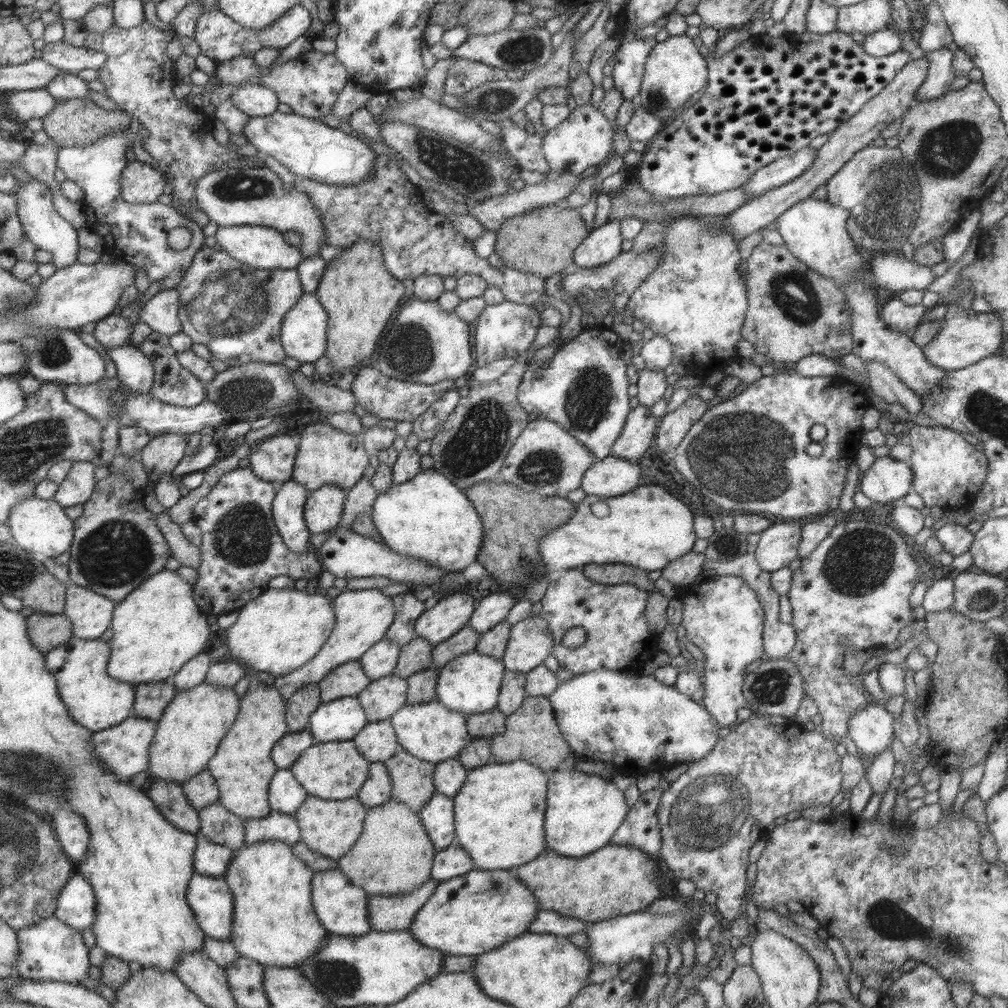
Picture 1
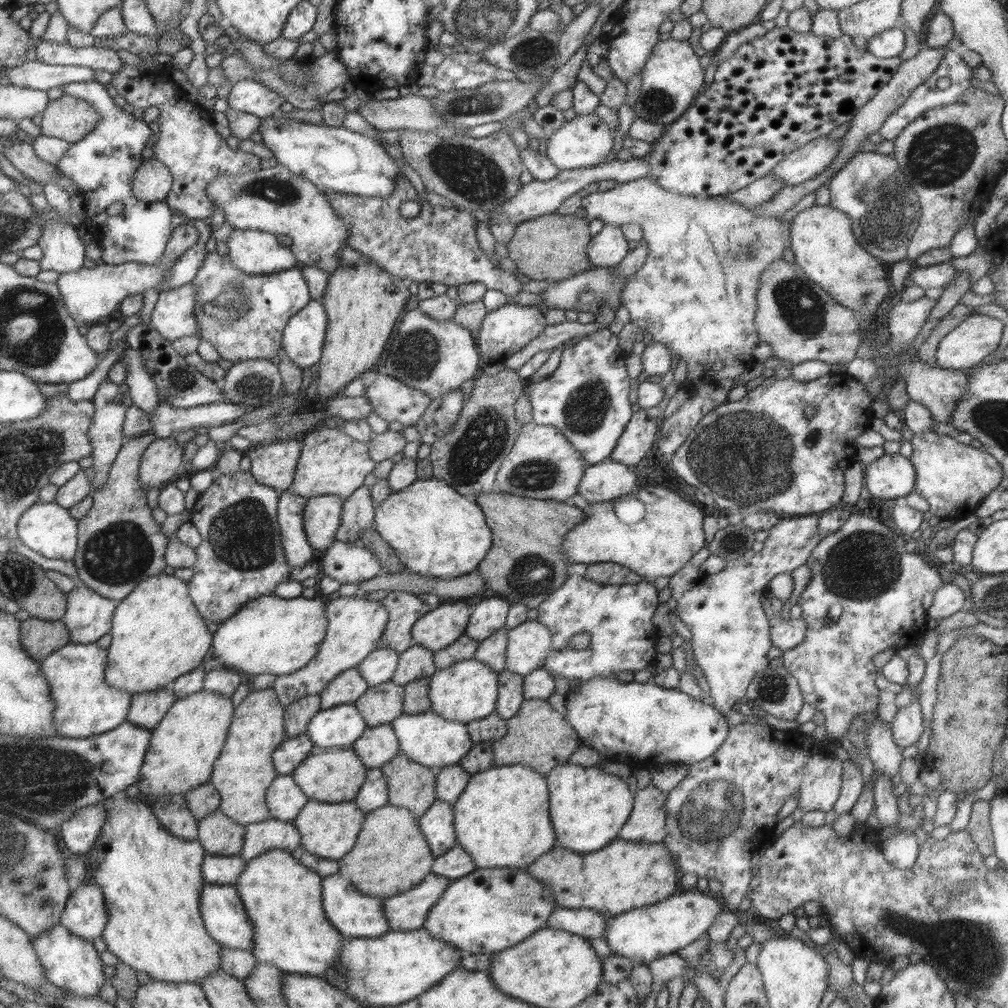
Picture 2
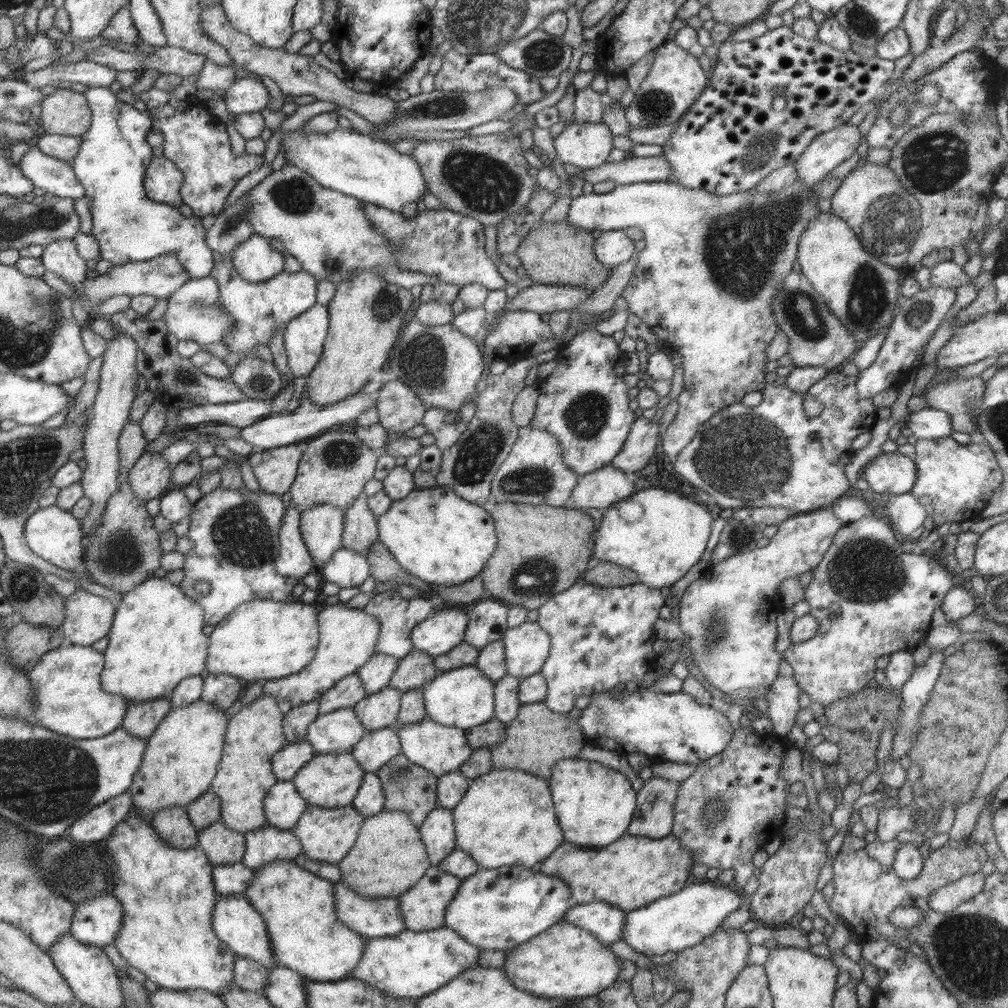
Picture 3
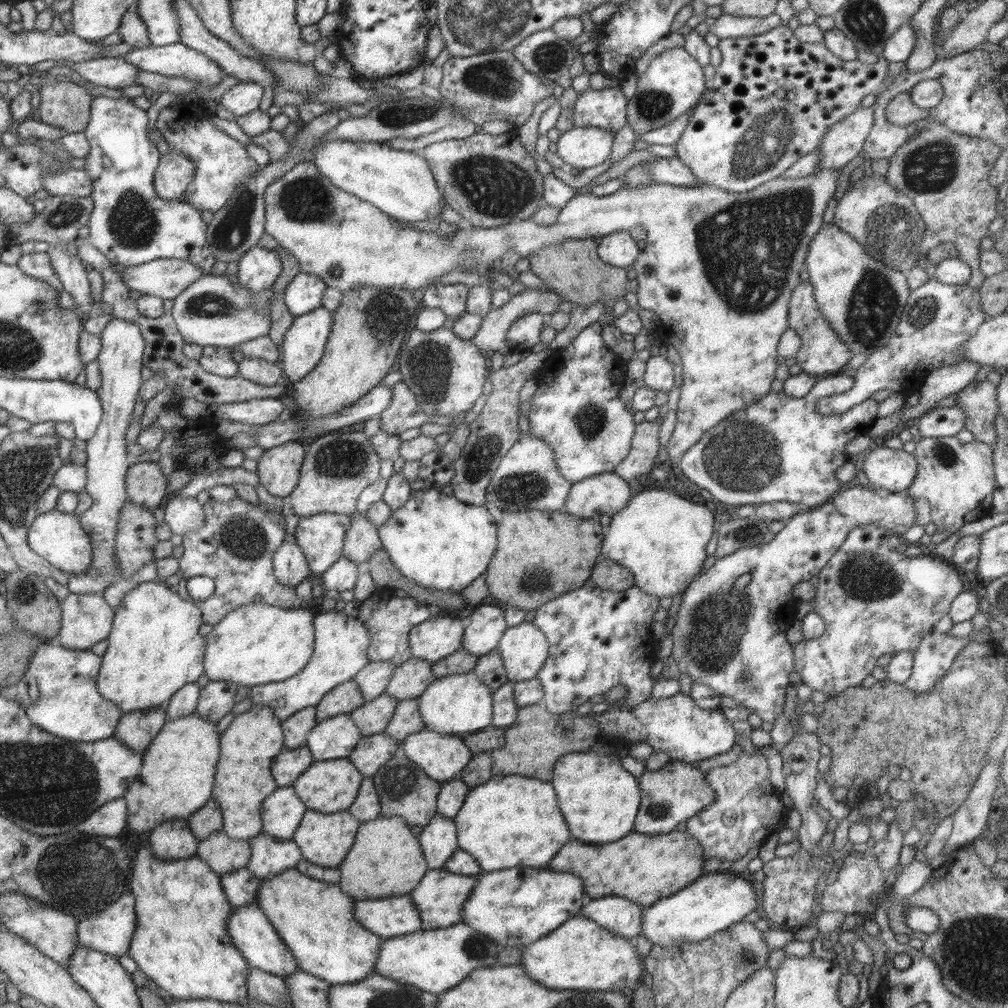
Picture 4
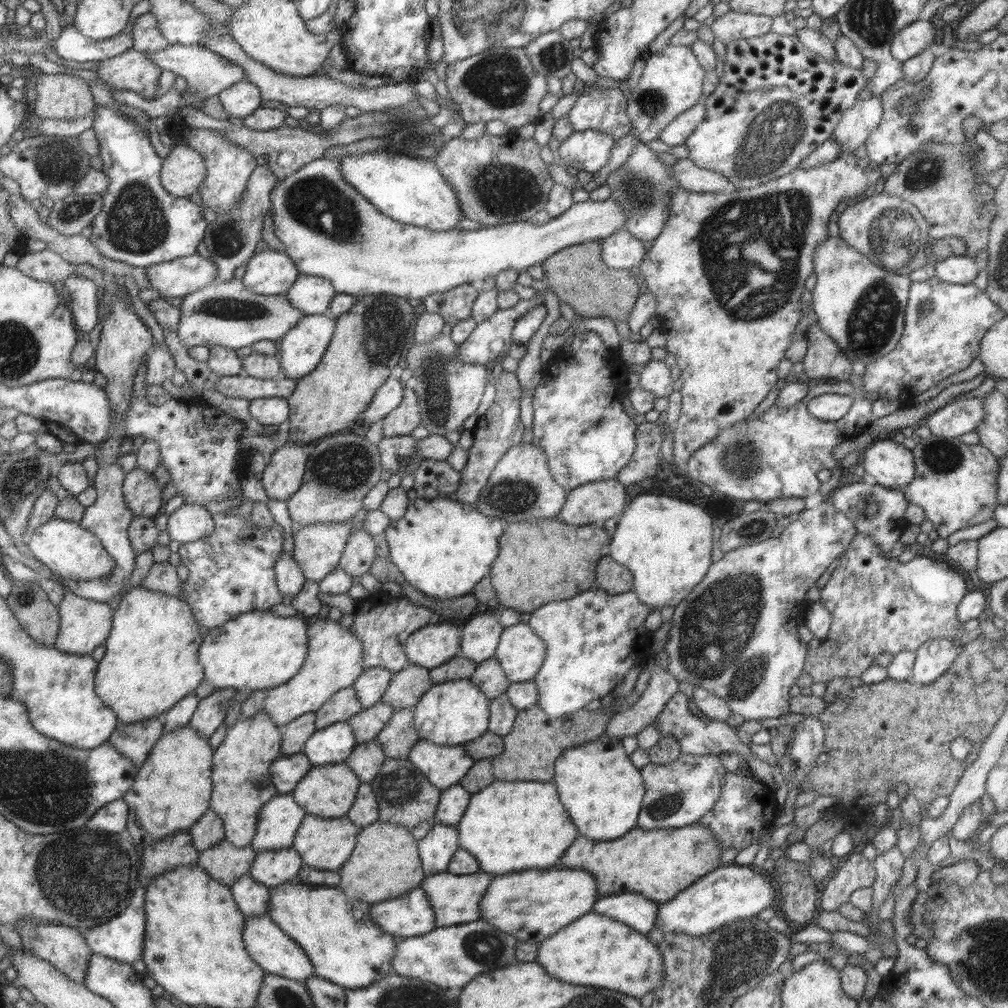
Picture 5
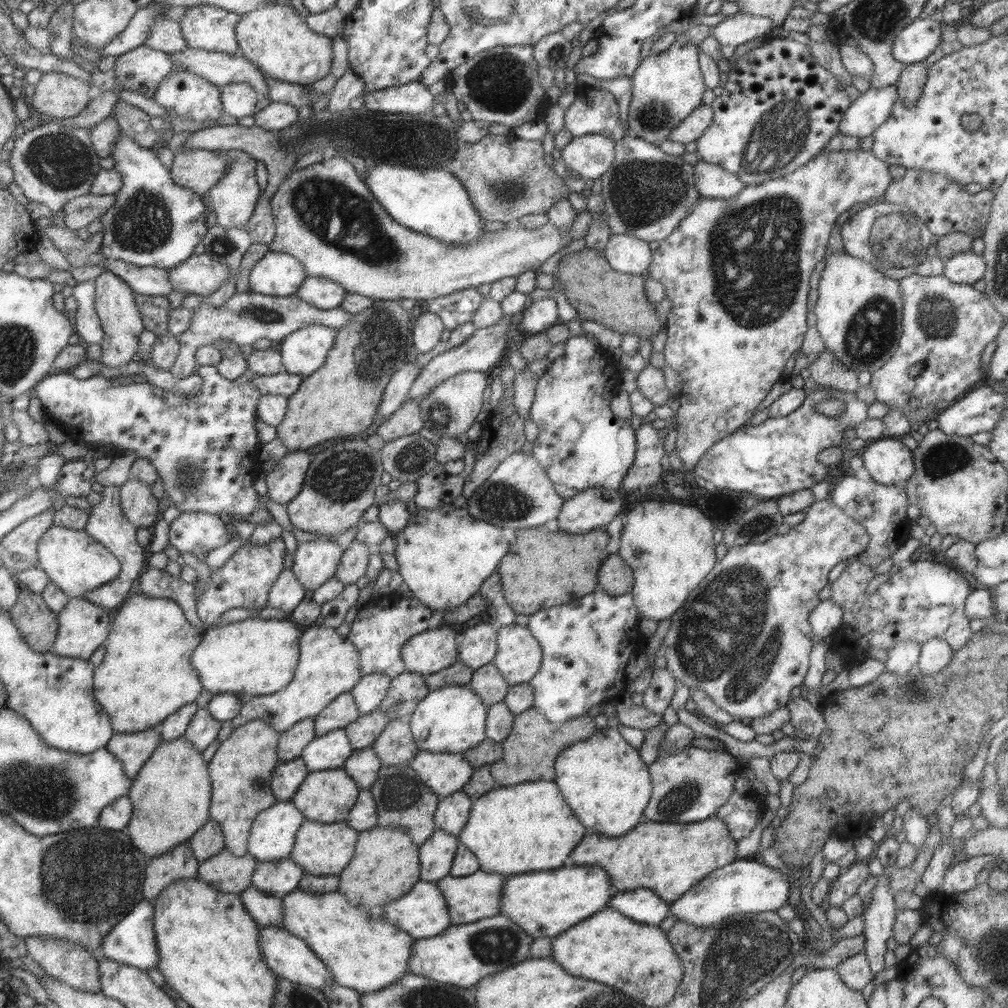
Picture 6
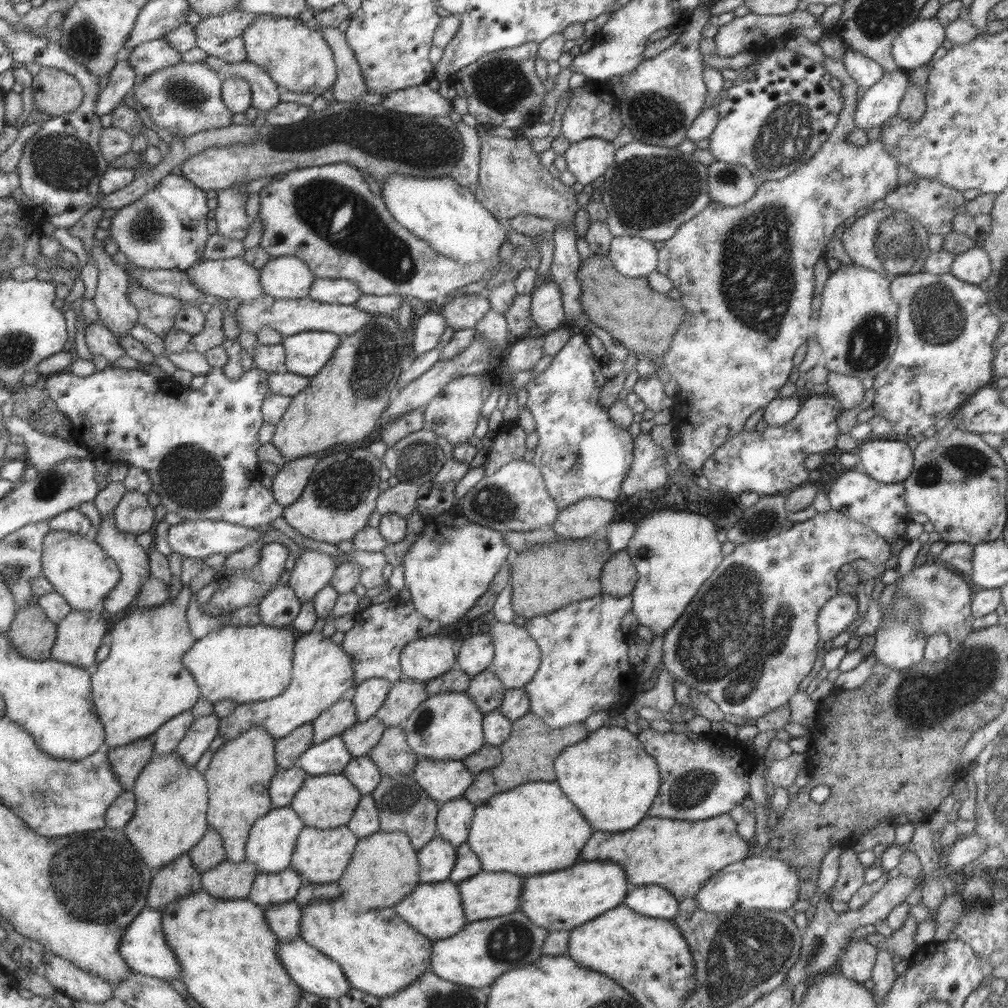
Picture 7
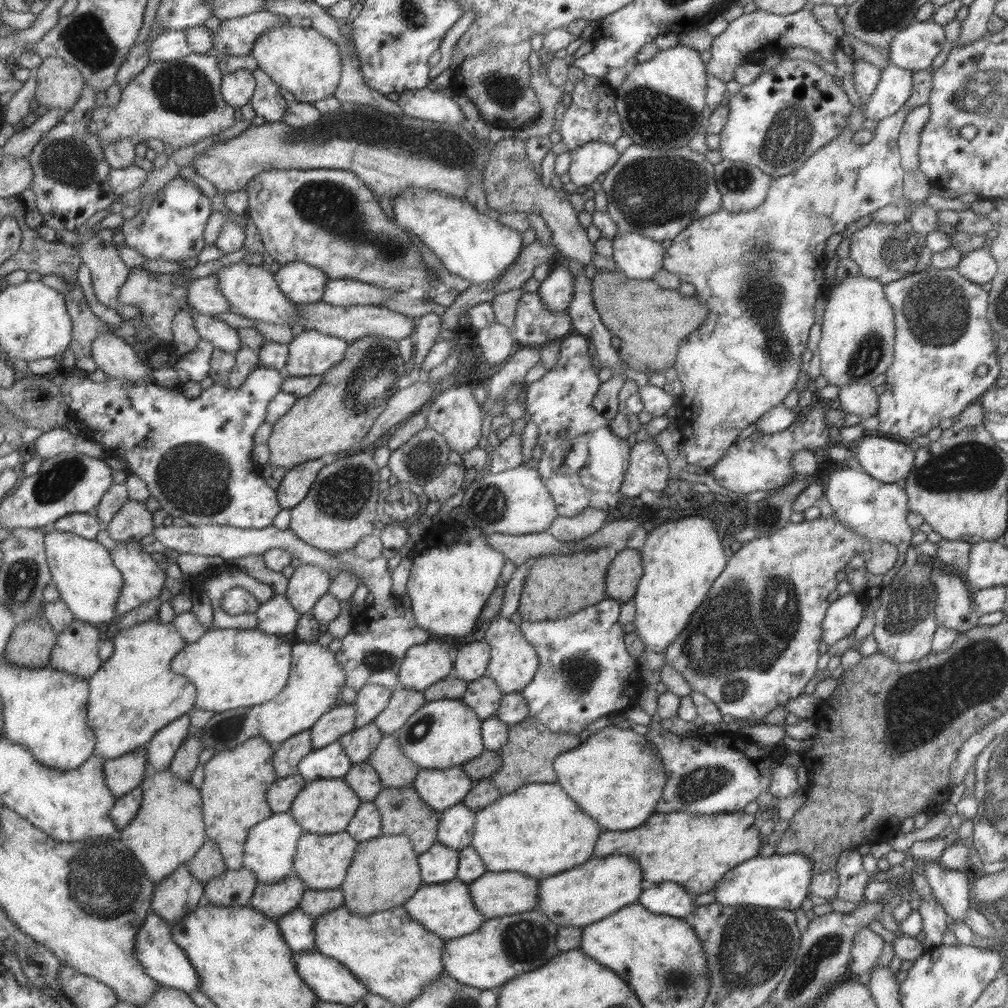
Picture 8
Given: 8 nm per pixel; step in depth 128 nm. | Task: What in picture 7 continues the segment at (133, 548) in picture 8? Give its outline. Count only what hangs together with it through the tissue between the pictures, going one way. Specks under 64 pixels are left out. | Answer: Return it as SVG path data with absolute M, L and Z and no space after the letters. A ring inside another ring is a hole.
M112 514L101 516L99 526L91 531L95 532L93 540L105 551L107 556L114 560L120 571L120 580L116 586L107 594L103 602L103 613L105 615L117 614L121 610L128 610L133 606L136 595L139 593L141 586L150 578L150 569L148 564L148 552L141 548L136 541L136 535L129 532L119 532L115 528Z

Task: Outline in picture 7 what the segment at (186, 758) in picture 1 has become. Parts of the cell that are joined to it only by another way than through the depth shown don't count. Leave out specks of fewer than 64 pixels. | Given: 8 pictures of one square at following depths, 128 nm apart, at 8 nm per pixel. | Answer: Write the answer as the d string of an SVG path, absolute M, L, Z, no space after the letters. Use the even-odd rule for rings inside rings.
M175 750L169 754L151 755L149 762L143 766L142 771L135 778L134 787L130 790L135 795L136 812L121 832L152 871L163 868L165 864L173 862L175 858L188 852L201 840L209 828L206 818L208 796L203 775L196 770L195 766L185 764L177 756Z

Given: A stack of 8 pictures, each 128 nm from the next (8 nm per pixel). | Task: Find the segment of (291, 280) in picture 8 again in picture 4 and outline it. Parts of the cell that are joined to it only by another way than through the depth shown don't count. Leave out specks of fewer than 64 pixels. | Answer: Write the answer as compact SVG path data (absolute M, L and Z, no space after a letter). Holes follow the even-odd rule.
M258 244L245 250L237 262L239 284L253 292L272 286L282 270L280 256L273 249L267 250Z

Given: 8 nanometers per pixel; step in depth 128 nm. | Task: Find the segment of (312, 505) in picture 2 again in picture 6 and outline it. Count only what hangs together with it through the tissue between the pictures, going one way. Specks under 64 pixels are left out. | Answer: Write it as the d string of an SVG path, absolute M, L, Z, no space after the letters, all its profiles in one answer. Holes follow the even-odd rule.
M315 533L316 539L307 542L298 542L293 554L293 566L291 566L292 574L295 576L296 582L304 589L304 591L315 591L326 581L334 577L336 567L339 565L342 550L334 541L335 536Z

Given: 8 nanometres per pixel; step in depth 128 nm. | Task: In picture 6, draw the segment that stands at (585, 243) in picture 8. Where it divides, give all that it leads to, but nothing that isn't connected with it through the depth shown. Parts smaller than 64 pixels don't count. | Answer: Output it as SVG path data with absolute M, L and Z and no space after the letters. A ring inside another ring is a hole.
M511 131L505 136L487 133L473 144L459 143L445 168L461 181L473 209L483 222L512 224L527 215L547 213L557 200L569 196L569 188L565 181L551 169L551 166L545 164L543 155L540 141L516 139Z

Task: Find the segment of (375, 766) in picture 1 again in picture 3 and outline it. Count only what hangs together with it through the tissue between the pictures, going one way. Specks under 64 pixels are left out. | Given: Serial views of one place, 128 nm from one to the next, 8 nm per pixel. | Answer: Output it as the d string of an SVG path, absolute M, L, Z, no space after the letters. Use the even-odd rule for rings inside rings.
M364 772L361 786L353 797L351 806L363 817L384 810L384 792L376 773Z

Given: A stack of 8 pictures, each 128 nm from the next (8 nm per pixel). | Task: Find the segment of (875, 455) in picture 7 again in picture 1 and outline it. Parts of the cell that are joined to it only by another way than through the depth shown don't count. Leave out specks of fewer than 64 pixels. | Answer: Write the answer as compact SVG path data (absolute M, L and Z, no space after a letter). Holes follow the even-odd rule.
M886 455L875 459L862 473L858 490L875 503L899 503L912 488L912 482L913 473L909 465Z

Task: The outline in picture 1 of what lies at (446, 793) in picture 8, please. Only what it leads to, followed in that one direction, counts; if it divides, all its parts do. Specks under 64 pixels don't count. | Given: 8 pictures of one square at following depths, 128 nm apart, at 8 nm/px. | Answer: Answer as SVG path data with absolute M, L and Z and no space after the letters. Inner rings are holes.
M436 700L413 705L407 703L392 714L389 720L395 731L399 747L411 756L421 758L434 765L447 758L455 759L458 752L469 744L472 738L466 729L466 715L455 712L455 710L445 709Z

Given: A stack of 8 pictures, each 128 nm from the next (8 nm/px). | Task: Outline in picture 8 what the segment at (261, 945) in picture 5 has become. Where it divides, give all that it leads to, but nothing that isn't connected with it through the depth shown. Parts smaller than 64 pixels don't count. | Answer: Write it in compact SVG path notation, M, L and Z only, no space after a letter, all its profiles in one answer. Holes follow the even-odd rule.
M317 950L292 951L291 959L295 961L297 974L318 1000L349 1007L368 993L367 987L338 960L323 956Z

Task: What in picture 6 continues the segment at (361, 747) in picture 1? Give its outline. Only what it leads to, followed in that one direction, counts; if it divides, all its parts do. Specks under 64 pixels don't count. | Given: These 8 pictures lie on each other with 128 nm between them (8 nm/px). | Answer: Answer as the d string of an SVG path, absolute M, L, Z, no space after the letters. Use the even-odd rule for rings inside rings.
M371 747L353 752L345 759L342 769L353 779L359 789L368 789L377 778L382 764Z

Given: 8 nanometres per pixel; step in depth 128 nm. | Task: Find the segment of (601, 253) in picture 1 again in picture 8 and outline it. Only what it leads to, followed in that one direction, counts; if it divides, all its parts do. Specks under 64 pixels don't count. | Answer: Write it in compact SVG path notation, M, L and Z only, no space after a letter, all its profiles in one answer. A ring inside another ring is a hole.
M637 233L615 235L612 238L611 258L617 270L627 278L651 279L657 270L661 270L665 249L661 241L647 238Z

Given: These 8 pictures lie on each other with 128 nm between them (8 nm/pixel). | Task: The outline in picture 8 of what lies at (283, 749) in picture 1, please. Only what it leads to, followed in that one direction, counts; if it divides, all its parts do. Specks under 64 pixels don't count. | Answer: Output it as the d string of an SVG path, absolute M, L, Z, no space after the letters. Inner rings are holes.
M297 772L289 774L285 778L276 776L266 792L266 802L271 812L288 812L291 802L306 783L306 780L301 778Z

